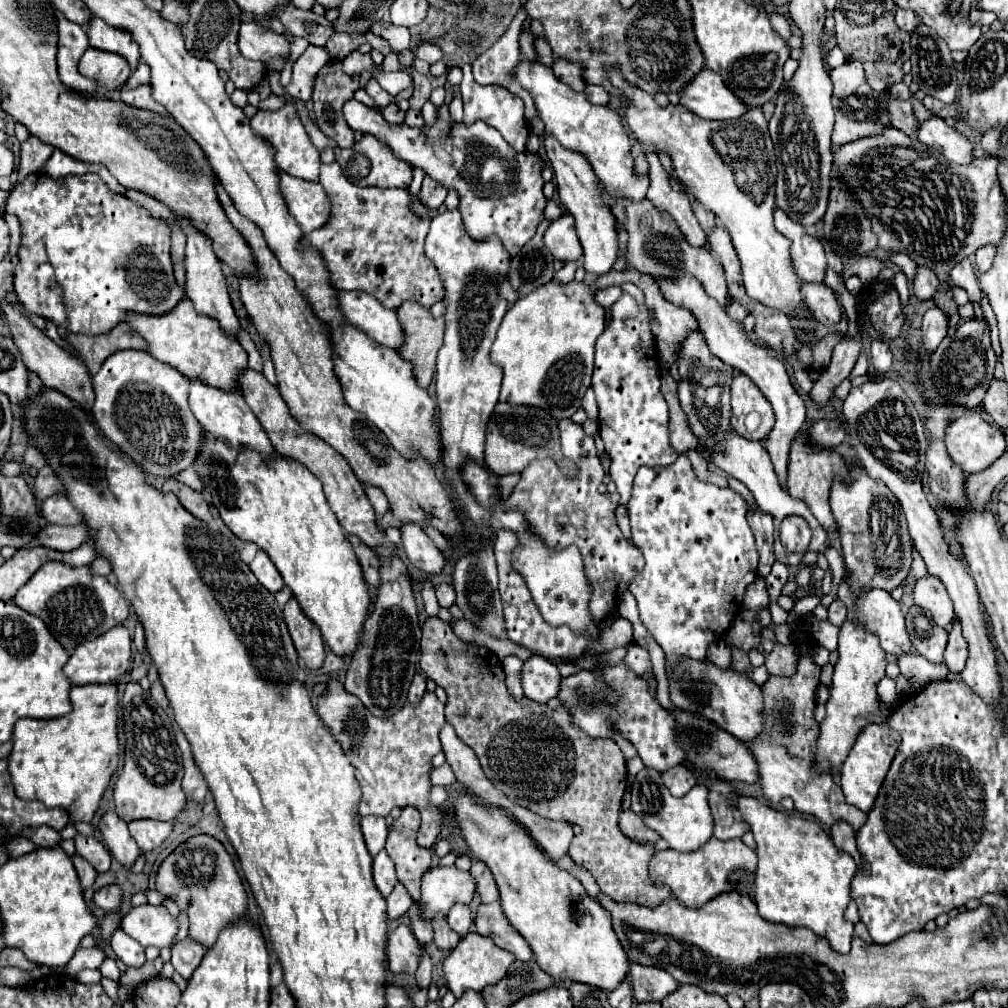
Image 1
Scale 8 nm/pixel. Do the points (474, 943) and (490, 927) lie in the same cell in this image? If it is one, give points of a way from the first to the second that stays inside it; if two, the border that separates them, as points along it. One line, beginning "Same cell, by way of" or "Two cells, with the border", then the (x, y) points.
Two cells, with the border (473, 931), (485, 937), (490, 937), (497, 947), (513, 953), (516, 960)

